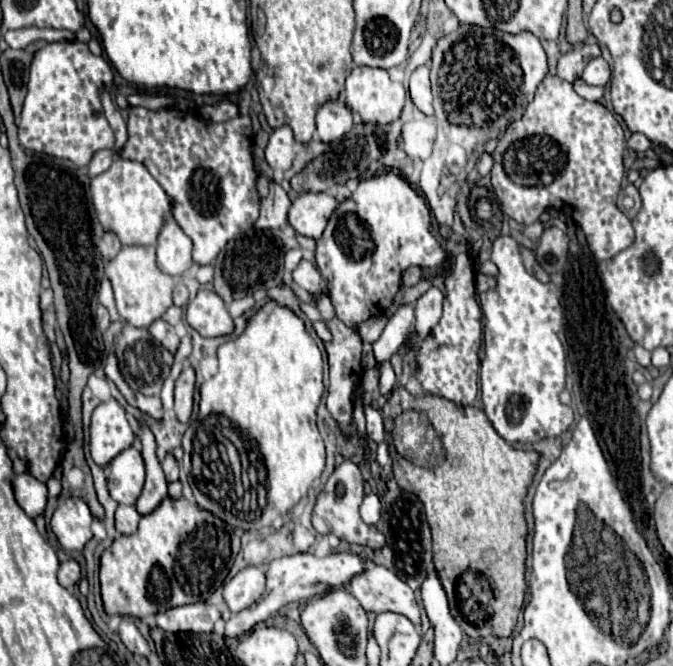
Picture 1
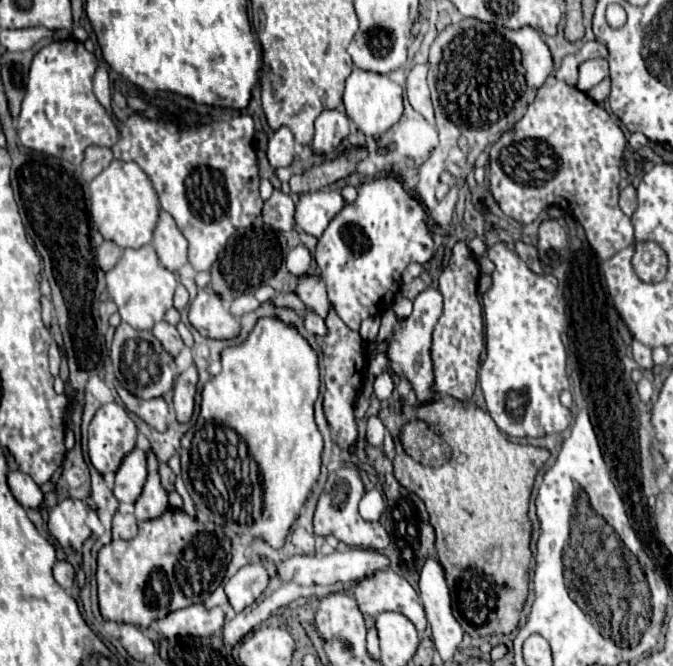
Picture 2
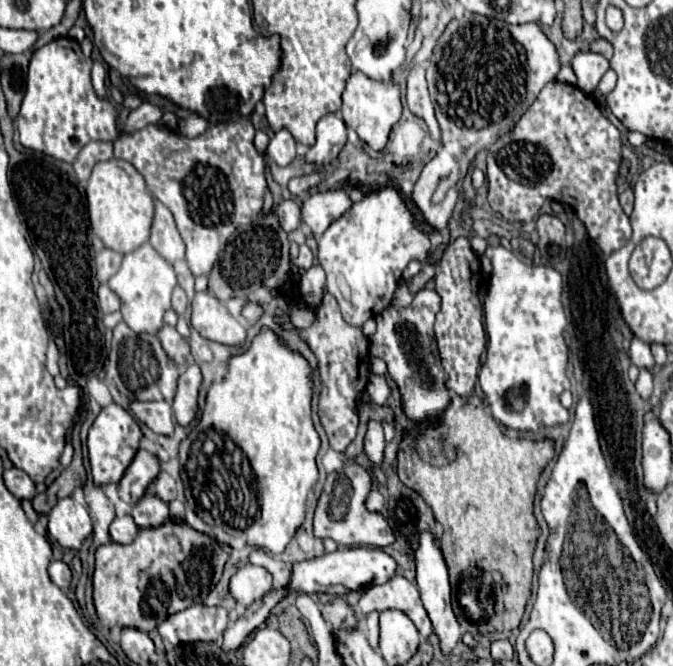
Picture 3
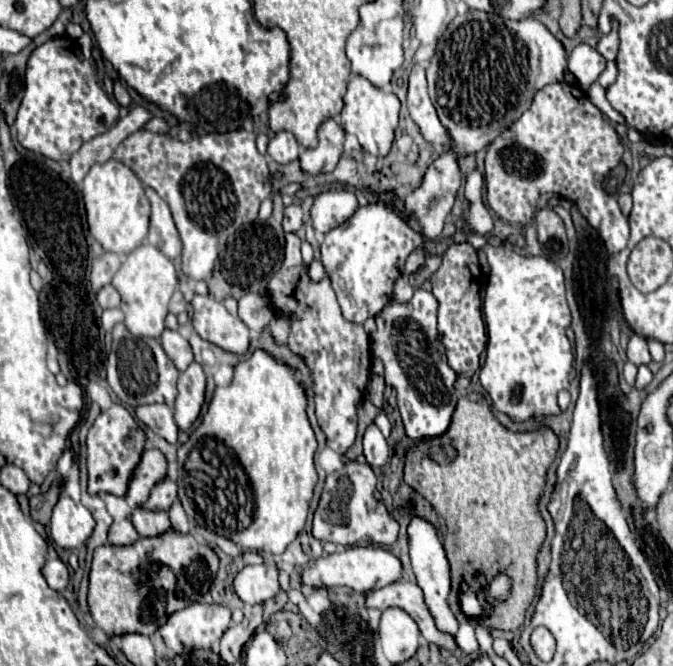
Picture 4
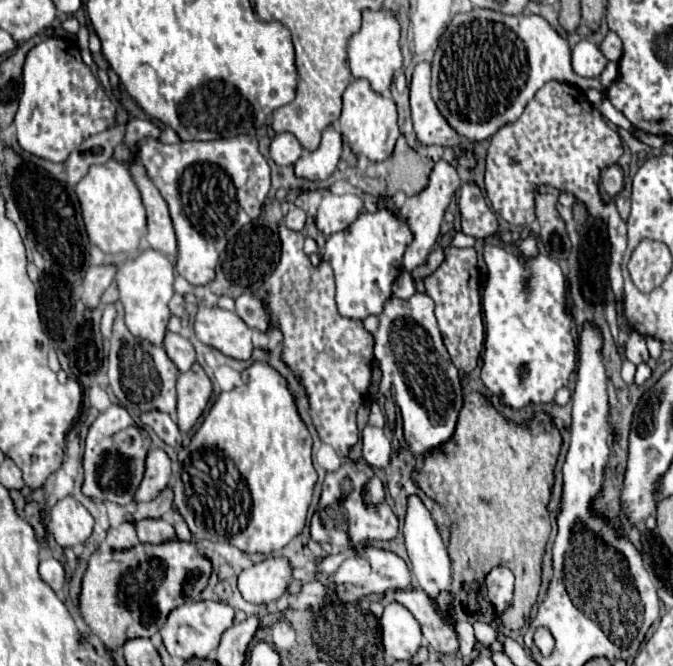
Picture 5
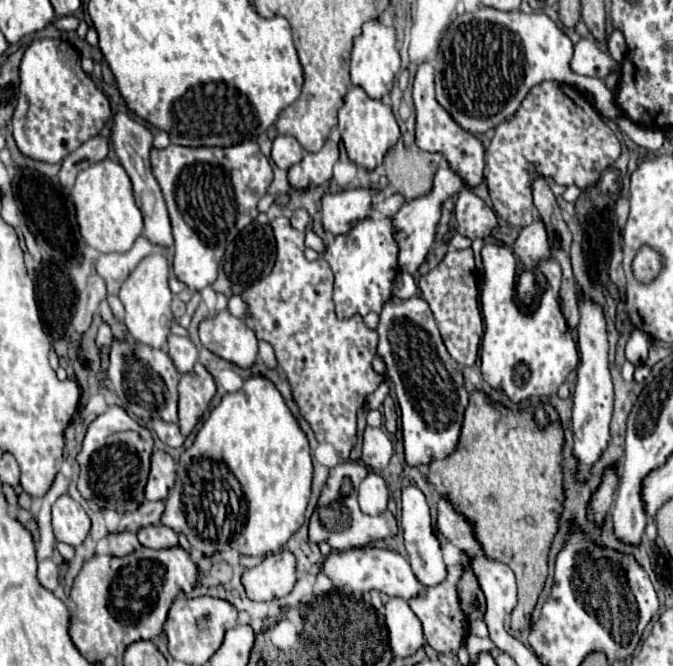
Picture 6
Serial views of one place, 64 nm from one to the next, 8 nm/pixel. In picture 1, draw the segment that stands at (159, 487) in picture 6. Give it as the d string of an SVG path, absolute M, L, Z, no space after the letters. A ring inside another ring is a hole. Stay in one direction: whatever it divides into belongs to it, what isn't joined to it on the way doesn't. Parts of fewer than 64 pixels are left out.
M128 448L110 462L108 488L118 504L134 506L144 486L144 460L140 450Z

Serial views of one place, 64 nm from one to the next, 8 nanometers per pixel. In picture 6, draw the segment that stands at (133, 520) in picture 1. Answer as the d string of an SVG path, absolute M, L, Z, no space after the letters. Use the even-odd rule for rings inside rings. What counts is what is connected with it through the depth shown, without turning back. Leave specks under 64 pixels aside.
M110 532L108 534L108 548L110 548L112 556L128 556L138 546L140 546L140 542L136 540L136 534L132 534L132 532L120 532L120 534Z

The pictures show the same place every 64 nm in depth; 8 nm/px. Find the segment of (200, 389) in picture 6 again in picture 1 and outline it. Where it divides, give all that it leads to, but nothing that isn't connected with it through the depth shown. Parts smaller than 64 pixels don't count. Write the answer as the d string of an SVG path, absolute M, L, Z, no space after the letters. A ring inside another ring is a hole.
M188 366L182 370L182 374L176 380L176 390L174 390L174 410L180 422L188 422L192 414L192 396L194 396L194 368Z

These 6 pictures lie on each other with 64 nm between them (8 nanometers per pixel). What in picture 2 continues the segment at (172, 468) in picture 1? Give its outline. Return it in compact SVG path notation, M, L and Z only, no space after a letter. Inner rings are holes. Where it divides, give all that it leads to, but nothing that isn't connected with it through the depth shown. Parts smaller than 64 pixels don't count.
M162 464L162 466L160 466L160 484L162 484L162 488L164 488L168 494L174 490L174 480L176 480L176 476L174 476L174 472L168 468L168 464Z

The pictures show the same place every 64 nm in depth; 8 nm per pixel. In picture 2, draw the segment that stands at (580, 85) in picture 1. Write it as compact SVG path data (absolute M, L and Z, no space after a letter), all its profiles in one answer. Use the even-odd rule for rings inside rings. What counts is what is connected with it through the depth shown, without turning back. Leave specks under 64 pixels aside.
M606 76L598 86L594 86L592 90L588 90L586 92L592 100L596 100L598 104L602 104L606 98L608 98L608 94L610 94L610 76Z

